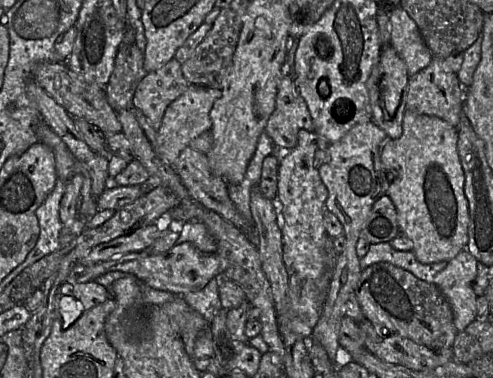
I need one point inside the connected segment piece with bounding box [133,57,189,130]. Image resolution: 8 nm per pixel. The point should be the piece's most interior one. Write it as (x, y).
(159, 88)

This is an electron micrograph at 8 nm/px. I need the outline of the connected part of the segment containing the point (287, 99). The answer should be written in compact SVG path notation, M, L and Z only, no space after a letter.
M283 75L278 83L275 110L265 125L264 133L278 150L286 152L296 146L298 132L302 129L314 131L307 104L296 90L291 75Z

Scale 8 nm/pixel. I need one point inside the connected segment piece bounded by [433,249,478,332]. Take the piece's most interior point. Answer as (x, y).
(455, 281)

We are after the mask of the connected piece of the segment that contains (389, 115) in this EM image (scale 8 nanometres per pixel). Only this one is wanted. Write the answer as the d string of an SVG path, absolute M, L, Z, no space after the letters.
M391 45L383 47L379 62L367 79L366 87L369 93L371 119L390 139L398 139L402 135L402 122L407 110L408 80L409 74L404 60Z

